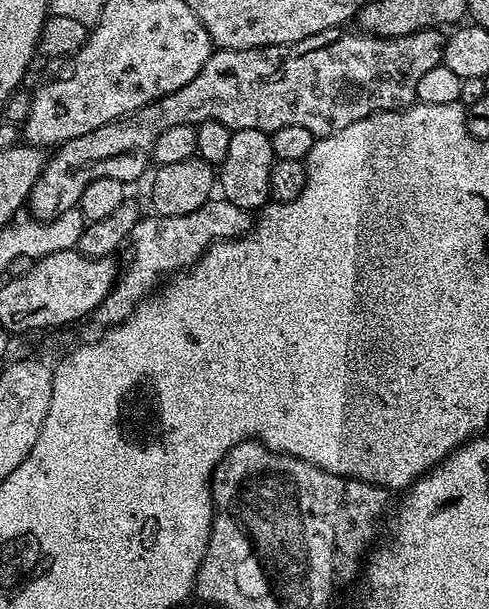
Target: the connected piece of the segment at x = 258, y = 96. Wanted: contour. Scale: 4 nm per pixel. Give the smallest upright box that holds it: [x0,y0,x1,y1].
[27,27,446,221]

